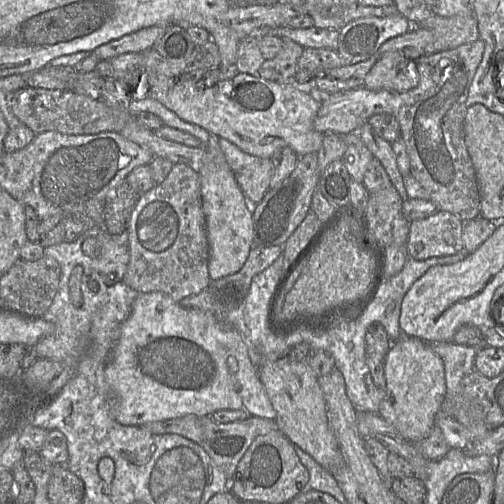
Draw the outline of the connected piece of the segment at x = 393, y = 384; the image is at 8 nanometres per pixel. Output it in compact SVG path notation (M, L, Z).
M403 336L392 343L384 360L386 395L379 405L379 415L393 425L404 440L419 442L429 436L435 416L445 399L446 382L442 359L431 346L416 337Z

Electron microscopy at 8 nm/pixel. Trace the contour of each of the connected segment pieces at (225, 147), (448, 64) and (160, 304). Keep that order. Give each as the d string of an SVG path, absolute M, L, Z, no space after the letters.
M224 138L218 142L238 186L251 204L258 204L269 189L274 173L271 159L247 154Z
M481 39L446 51L425 54L414 60L419 74L418 84L405 92L368 90L364 86L332 93L320 104L314 119L314 128L322 133L346 135L358 130L368 119L380 113L393 115L401 129L401 138L410 160L410 174L430 194L438 210L455 214L462 221L480 216L480 197L476 174L464 140L464 118L469 87L481 62L485 43Z
M163 292L138 294L132 304L130 314L120 326L118 338L105 369L105 376L111 390L111 413L116 421L124 426L142 426L148 422L168 420L186 415L211 416L218 410L243 410L250 416L267 419L276 419L277 415L259 379L258 368L250 361L247 346L240 334L231 326L220 323L213 314L199 309L185 309Z

